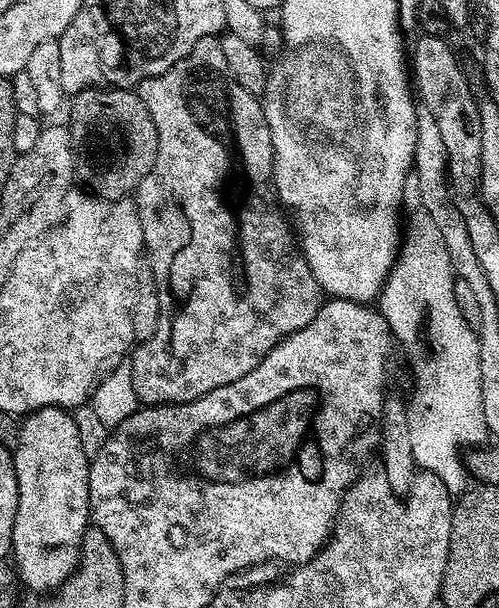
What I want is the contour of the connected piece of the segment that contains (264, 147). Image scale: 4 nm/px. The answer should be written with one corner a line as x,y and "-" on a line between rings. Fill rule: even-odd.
217,38
196,41
192,54
181,59
172,69
160,73
156,77
148,77
138,84
140,101
148,109
152,121
156,125
158,152
152,169
142,178
136,192
136,206
140,225
142,226
142,242
145,254
150,255
150,271
154,274
154,283
162,287
158,295
156,310
160,313
160,321
156,325
156,333
148,341
138,343
133,348
128,362
132,369
132,385
136,391
139,404
165,405
167,403
187,403
196,401
212,389
220,389
224,385
232,385
232,381
240,381
281,339
287,339
292,333
304,329
316,317
320,306
320,288
316,277
312,277
312,269
302,256
291,220
287,212
278,202
271,179
274,173
274,150
272,139
268,133
268,123
262,112
262,104
252,93
245,91
231,75
226,74
226,63
222,59
222,48

